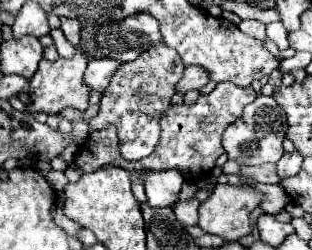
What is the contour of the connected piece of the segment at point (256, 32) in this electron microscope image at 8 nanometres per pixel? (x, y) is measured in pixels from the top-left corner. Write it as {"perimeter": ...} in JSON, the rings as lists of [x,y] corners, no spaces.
{"perimeter":[[[242,20],[238,27],[243,33],[260,41],[266,38],[265,24],[258,20]]]}

